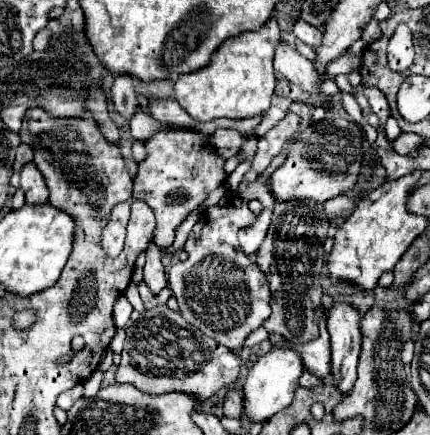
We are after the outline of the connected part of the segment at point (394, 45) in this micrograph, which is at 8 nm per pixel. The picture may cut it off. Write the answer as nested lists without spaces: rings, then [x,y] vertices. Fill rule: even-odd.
[[[400,23],[388,45],[388,67],[392,71],[406,71],[412,65],[414,56],[412,33],[408,33],[408,27]]]

